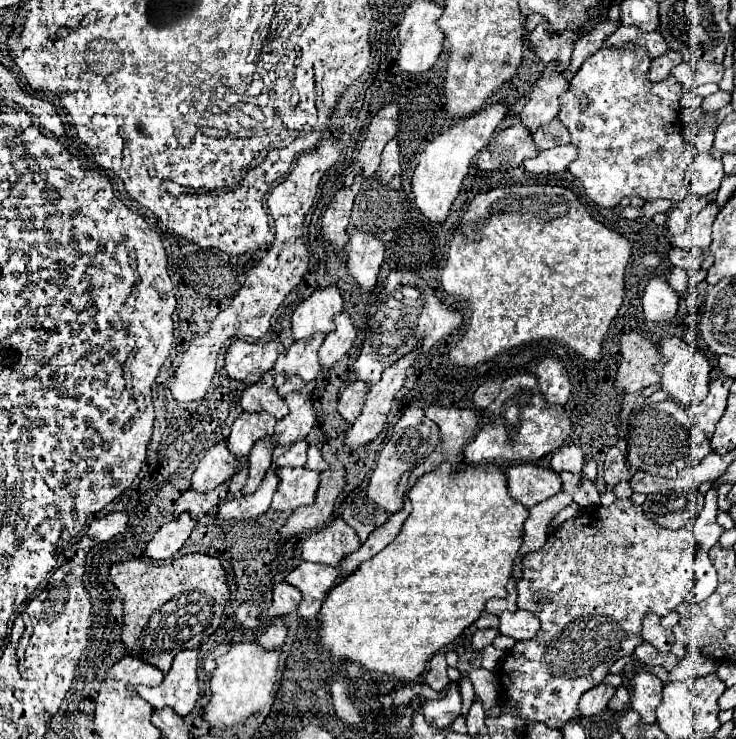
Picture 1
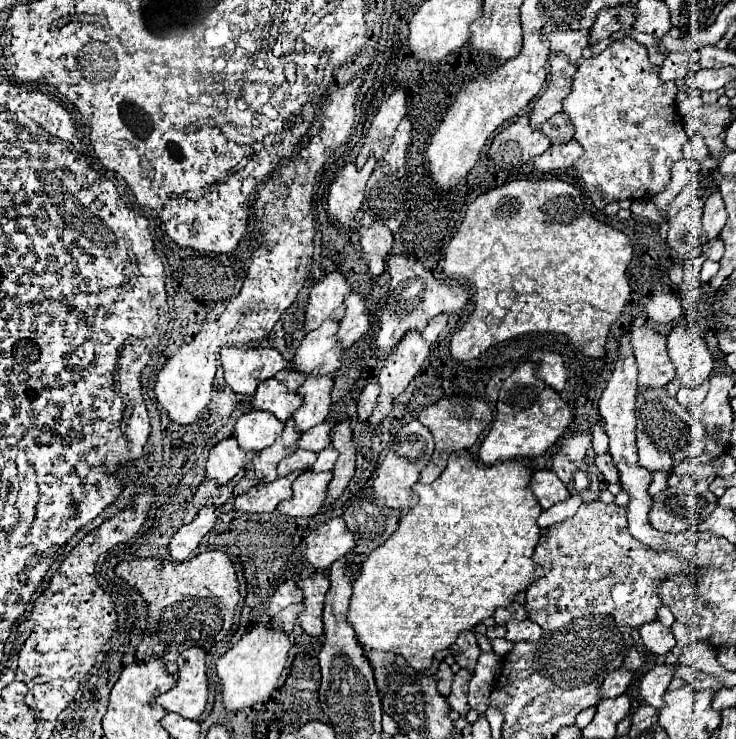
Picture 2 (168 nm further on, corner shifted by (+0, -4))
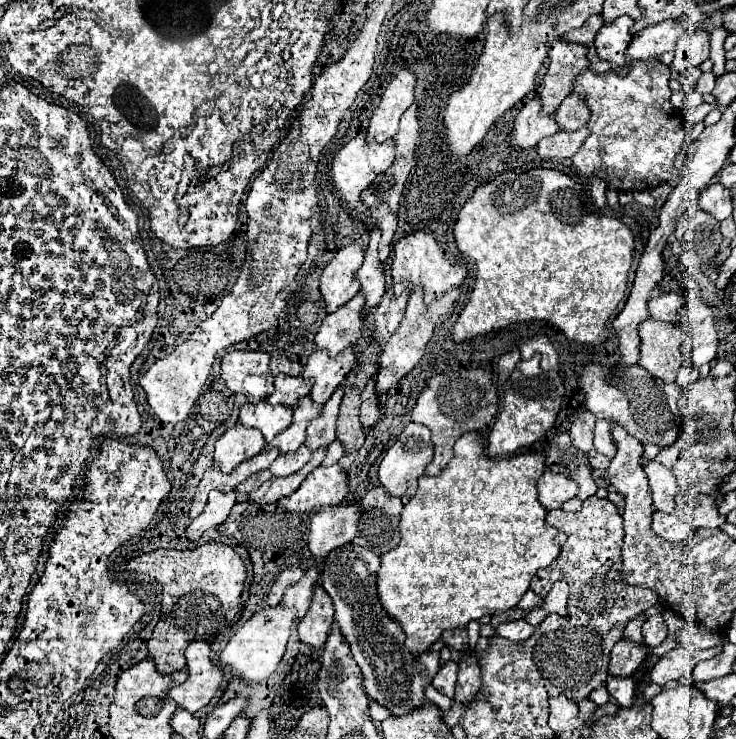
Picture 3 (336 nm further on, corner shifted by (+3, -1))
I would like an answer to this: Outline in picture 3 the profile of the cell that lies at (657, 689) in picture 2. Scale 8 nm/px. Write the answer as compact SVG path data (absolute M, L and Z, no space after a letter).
M676 647L676 649L672 649L672 651L668 651L666 655L660 657L660 661L650 671L650 681L664 687L668 681L688 677L688 675L692 675L698 661L710 659L716 653L718 653L718 649L708 649L708 651L696 651L694 649L694 653L692 653L684 647Z

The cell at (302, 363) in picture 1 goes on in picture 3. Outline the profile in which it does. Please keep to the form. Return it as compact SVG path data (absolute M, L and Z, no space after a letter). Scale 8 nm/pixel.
M358 293L354 299L344 303L338 311L328 313L314 337L316 349L328 351L330 357L336 357L348 345L354 345L364 335L362 329L366 329L364 319L360 315L362 305L364 301L362 295Z

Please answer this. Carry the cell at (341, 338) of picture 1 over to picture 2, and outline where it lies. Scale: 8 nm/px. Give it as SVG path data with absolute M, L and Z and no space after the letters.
M351 292L345 298L345 316L339 322L339 340L345 348L355 344L369 330L369 308L359 292Z

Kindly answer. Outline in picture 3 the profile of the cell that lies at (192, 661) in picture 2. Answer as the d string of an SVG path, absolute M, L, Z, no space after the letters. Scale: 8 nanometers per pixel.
M194 641L184 655L188 679L182 685L170 689L168 695L176 701L180 709L196 713L214 697L218 685L222 683L222 671L212 665L210 645L206 641Z

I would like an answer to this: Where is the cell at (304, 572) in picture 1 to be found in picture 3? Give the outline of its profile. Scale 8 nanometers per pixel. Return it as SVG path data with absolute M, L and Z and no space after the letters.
M314 585L312 605L308 613L298 621L300 641L312 647L322 647L326 643L332 625L334 625L334 607L330 595L320 585Z

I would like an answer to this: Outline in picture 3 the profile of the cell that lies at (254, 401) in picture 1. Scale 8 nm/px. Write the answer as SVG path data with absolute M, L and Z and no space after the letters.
M278 375L274 379L276 391L266 397L268 403L272 405L286 405L288 409L294 409L302 397L310 393L310 381L304 381L302 377L288 377L288 375Z

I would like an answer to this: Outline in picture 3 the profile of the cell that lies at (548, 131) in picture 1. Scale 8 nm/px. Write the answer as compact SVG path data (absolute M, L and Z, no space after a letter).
M572 93L562 101L562 105L554 113L554 121L558 123L560 131L582 129L588 119L590 119L590 113L586 105L582 105L582 101L578 101L578 97L574 97Z

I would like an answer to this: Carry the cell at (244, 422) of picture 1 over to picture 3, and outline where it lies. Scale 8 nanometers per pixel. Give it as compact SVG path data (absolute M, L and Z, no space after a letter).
M260 401L256 405L248 403L240 407L238 423L244 427L256 427L262 431L266 443L274 439L276 433L286 429L292 421L292 411L284 409L284 405L270 405L268 401Z

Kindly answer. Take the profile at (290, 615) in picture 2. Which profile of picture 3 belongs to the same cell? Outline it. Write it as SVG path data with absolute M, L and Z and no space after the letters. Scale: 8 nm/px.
M310 569L310 571L306 571L304 577L302 577L302 581L298 581L298 585L286 589L286 593L284 593L282 603L284 603L286 607L294 607L294 609L296 609L296 621L302 619L302 617L306 615L308 607L310 607L312 587L316 585L318 575L320 575L318 569Z

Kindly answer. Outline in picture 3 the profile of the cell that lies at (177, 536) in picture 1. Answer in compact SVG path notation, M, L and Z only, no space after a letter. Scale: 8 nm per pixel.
M210 491L210 497L208 497L208 503L206 503L204 511L196 519L192 519L190 527L186 529L186 537L190 541L198 541L204 531L224 523L230 509L234 507L234 503L236 503L236 493L234 491L230 491L230 493Z

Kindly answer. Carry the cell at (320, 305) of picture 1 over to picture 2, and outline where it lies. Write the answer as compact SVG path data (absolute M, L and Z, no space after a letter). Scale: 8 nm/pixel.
M329 272L321 282L311 288L307 314L305 314L305 330L315 330L325 318L343 318L345 296L351 292L347 278L341 272Z

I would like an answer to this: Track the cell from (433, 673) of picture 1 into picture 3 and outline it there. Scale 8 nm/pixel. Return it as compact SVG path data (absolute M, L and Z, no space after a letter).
M448 661L446 665L440 667L440 671L436 673L432 685L434 685L440 693L452 697L452 695L454 695L454 683L456 683L456 671L458 671L458 665L452 663L452 661Z

